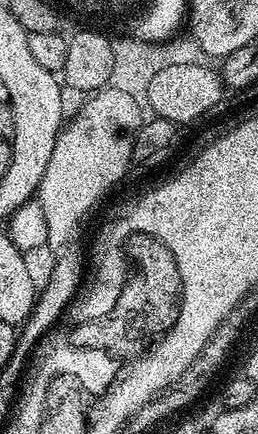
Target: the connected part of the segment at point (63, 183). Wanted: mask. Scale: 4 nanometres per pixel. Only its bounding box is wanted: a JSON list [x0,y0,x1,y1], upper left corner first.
[38,85,142,221]

